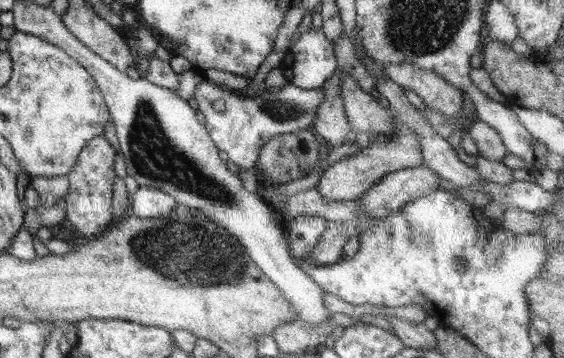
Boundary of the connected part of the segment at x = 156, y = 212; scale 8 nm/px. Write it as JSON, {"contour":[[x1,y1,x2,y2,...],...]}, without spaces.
{"contour":[[138,187,129,197,128,215,140,218,160,218,173,216,176,211,175,198,154,188]]}

